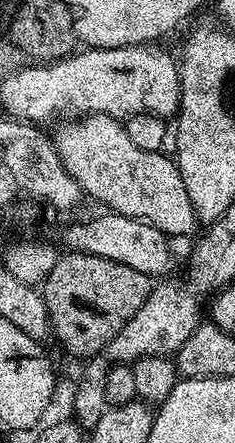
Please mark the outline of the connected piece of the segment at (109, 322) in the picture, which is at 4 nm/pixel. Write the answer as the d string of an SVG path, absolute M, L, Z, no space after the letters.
M68 250L60 254L54 269L49 277L41 284L41 294L45 309L49 313L49 321L54 338L59 338L59 343L71 355L80 355L80 360L86 361L102 352L113 337L117 337L119 330L145 305L145 297L149 297L153 283L145 273L137 273L137 269L129 269L129 265L121 265L117 261L109 261L105 257L97 257Z

